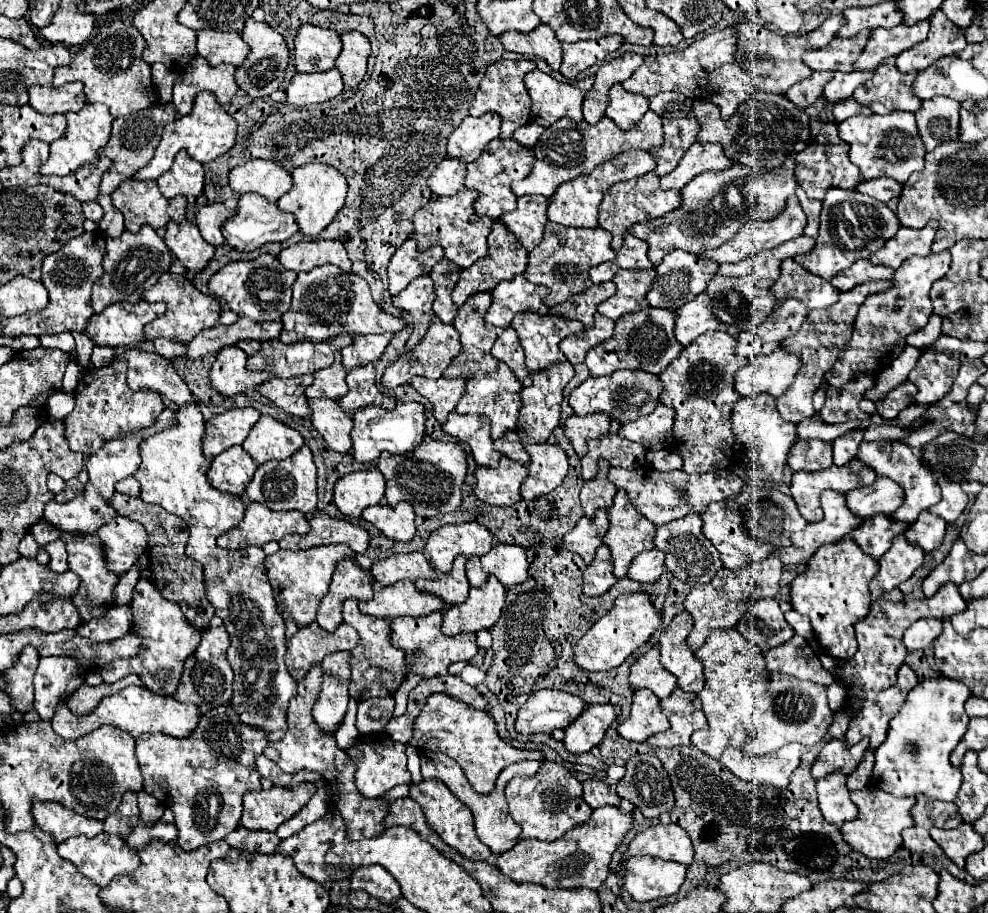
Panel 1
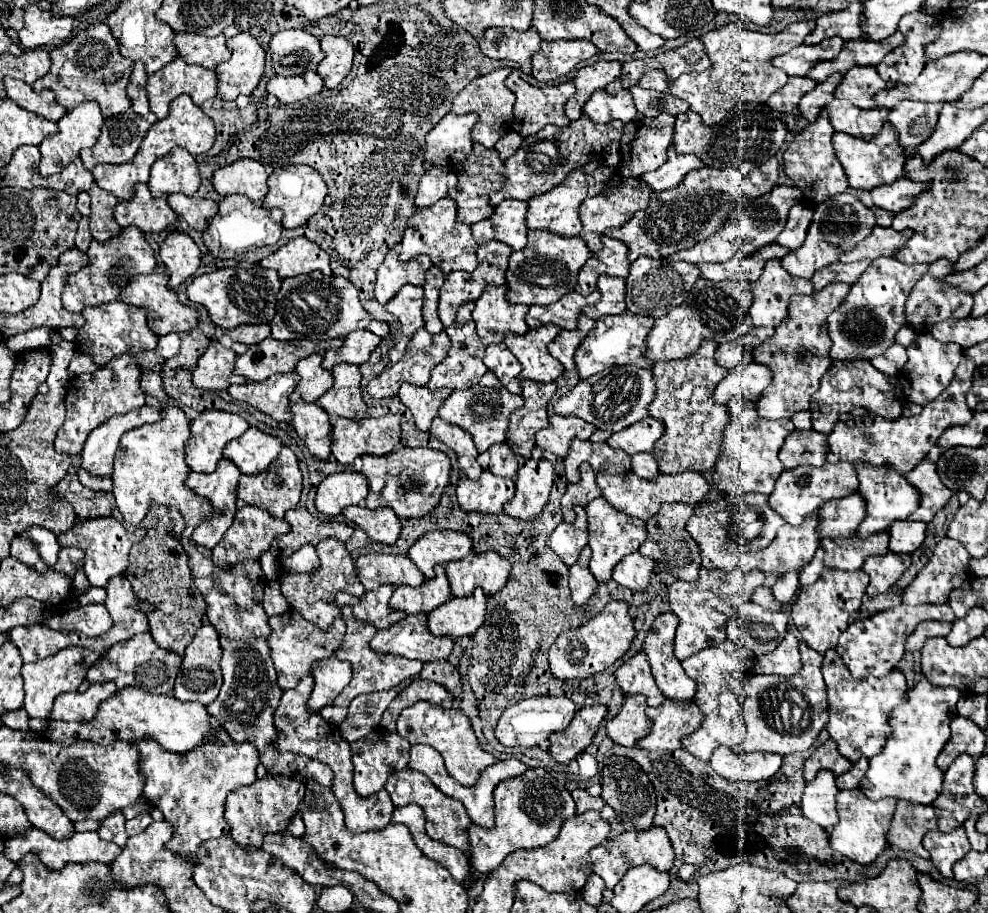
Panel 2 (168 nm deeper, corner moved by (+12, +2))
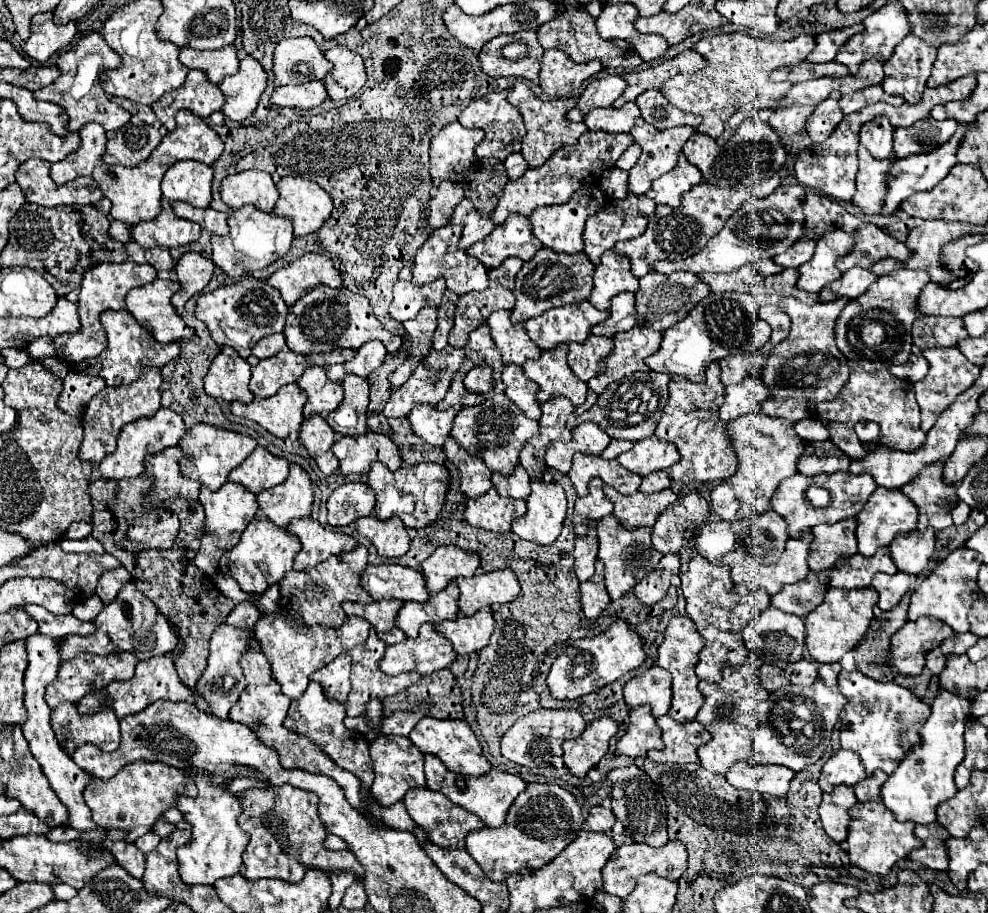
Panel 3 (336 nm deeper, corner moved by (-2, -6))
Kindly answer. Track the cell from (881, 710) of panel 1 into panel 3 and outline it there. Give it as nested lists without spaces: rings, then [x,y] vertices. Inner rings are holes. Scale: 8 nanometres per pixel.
[[[859,671],[839,673],[841,693],[847,697],[847,705],[841,713],[841,747],[851,749],[861,757],[865,773],[871,775],[875,769],[887,775],[897,769],[903,755],[919,743],[919,731],[927,721],[931,707],[895,683],[875,681]]]

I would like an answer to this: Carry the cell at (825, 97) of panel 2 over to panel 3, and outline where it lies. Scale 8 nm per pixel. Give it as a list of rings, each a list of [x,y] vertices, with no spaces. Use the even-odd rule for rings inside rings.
[[[831,93],[823,103],[815,107],[811,117],[807,119],[807,133],[813,143],[823,143],[843,119],[843,111],[839,109],[839,97],[841,93]]]

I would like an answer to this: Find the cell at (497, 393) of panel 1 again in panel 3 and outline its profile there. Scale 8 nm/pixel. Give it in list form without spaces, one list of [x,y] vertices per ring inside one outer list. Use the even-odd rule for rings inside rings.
[[[497,393],[495,397],[487,399],[481,405],[463,407],[457,413],[451,429],[451,437],[455,437],[459,445],[479,455],[491,471],[499,471],[503,475],[509,475],[513,471],[525,441],[535,437],[537,433],[539,433],[537,421],[531,421],[529,417],[525,417],[523,411],[505,393]]]

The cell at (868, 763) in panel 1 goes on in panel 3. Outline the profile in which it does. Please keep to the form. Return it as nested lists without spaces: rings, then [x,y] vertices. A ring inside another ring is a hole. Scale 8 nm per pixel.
[[[875,771],[871,777],[859,781],[859,785],[855,785],[855,795],[857,795],[857,801],[879,801],[879,789],[881,785],[885,783],[887,775],[883,771]]]

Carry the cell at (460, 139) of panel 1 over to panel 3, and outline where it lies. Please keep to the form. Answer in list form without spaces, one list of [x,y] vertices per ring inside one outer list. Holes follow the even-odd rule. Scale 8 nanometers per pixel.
[[[459,121],[441,129],[431,139],[431,177],[463,181],[465,171],[477,161],[473,151],[483,137],[483,129],[467,129]]]

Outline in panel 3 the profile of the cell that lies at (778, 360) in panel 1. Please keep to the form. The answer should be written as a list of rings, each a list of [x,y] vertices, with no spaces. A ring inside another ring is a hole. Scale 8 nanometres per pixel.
[[[747,377],[739,385],[729,385],[725,389],[725,403],[719,409],[721,421],[733,421],[745,413],[761,411],[761,405],[771,399],[767,385],[755,377]]]

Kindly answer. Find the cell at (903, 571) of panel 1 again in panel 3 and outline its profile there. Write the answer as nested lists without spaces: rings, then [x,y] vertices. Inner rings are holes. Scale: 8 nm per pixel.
[[[875,573],[871,587],[875,587],[879,591],[879,601],[877,605],[883,611],[893,609],[901,597],[911,589],[911,585],[917,581],[917,575],[909,575],[909,573],[895,573],[895,575],[887,575],[887,573]]]

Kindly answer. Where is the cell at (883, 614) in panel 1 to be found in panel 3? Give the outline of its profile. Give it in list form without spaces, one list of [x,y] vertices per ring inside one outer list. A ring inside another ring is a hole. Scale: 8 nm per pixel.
[[[933,617],[907,621],[889,641],[885,665],[891,665],[895,673],[919,675],[925,665],[925,655],[943,639],[953,635],[955,631],[951,627],[943,625],[943,621],[935,621]]]

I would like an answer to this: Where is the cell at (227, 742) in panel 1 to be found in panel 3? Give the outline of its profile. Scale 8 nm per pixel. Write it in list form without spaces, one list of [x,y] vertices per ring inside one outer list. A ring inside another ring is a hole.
[[[197,769],[183,771],[185,777],[195,783],[197,797],[175,797],[175,807],[183,813],[183,819],[193,825],[191,841],[177,849],[179,873],[187,885],[213,885],[221,877],[237,875],[243,867],[241,855],[249,843],[249,835],[237,825],[237,817],[243,813],[243,805],[241,799],[229,791],[231,779],[215,785],[207,773],[197,773]]]

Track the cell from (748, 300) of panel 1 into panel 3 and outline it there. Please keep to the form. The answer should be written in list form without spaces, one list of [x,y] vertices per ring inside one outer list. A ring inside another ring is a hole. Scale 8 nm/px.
[[[709,293],[689,315],[663,333],[659,351],[647,357],[651,371],[677,373],[691,381],[705,381],[705,369],[711,361],[729,355],[743,355],[761,349],[771,337],[771,327],[759,317],[759,305],[751,293]]]

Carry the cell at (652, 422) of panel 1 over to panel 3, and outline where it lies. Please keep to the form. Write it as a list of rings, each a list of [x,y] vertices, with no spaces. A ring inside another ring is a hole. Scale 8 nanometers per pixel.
[[[653,435],[649,439],[643,439],[643,441],[635,443],[633,449],[621,453],[617,459],[625,469],[645,477],[651,471],[669,469],[673,463],[677,463],[679,461],[679,451],[669,441],[659,441]]]

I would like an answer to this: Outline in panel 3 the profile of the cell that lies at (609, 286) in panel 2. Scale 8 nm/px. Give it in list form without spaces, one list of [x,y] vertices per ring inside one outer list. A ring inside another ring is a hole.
[[[619,293],[611,299],[611,315],[607,321],[595,325],[591,329],[593,335],[605,335],[613,337],[619,331],[629,331],[637,323],[637,311],[635,311],[635,297],[633,293]]]

